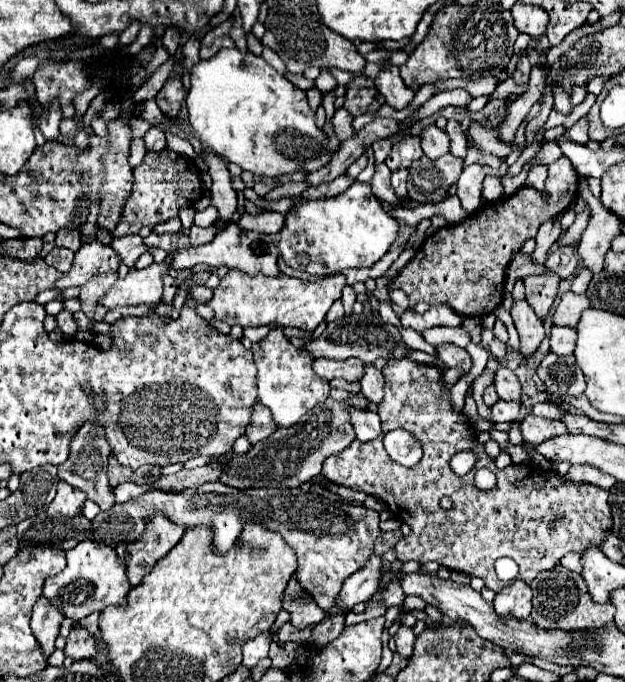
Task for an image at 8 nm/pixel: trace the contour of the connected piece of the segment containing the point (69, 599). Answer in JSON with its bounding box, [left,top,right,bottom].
[44,539,130,621]

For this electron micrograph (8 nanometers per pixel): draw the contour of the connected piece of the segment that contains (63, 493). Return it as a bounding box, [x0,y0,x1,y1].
[48,481,86,517]

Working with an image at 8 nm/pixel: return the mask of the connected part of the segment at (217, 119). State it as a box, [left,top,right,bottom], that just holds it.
[186,47,330,177]

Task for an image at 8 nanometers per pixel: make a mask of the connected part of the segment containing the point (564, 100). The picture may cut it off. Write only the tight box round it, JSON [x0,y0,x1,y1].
[550,85,572,113]

